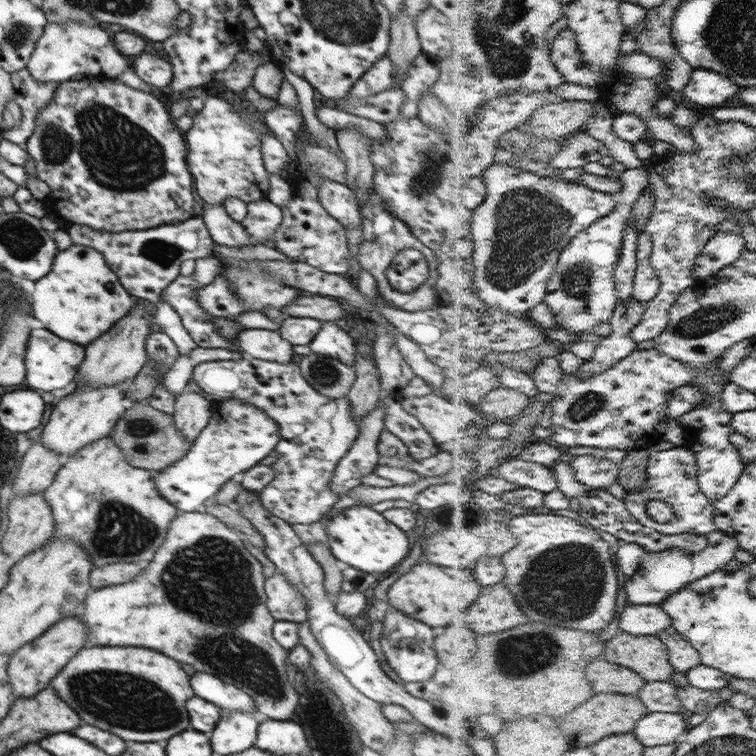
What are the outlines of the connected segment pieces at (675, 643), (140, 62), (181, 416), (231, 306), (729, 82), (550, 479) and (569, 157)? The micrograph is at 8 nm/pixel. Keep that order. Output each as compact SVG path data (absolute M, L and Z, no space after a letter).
M672 626L668 630L664 630L659 636L668 644L671 661L676 671L689 673L692 668L703 664L703 656L700 654L700 650L676 627Z
M154 54L138 55L132 69L145 83L161 89L168 88L173 79L173 66Z
M194 392L180 394L174 404L173 419L175 426L193 442L202 429L210 422L212 402Z
M220 275L205 288L197 290L195 296L200 304L199 308L212 317L222 317L235 321L237 316L248 312L243 308L244 304L240 300L236 300L227 279Z
M699 68L692 73L684 98L691 105L716 108L724 104L728 98L738 95L740 88L740 84L722 72Z
M511 457L503 461L493 472L518 483L519 486L530 485L546 494L560 489L554 467L539 462Z
M581 130L564 144L562 152L552 160L556 168L582 168L588 162L600 162L610 156L605 142L598 140L588 131Z

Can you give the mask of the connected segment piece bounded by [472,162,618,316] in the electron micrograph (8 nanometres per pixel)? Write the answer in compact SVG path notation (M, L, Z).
M495 162L484 174L489 194L486 202L474 209L472 229L475 238L475 290L490 307L501 307L520 316L531 316L536 306L547 302L547 293L563 251L580 232L612 214L612 210L618 207L618 194L593 189L584 182L539 176L509 166L508 163Z

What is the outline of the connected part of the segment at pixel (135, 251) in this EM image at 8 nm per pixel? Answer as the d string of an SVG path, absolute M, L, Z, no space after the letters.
M192 217L181 223L172 223L148 230L129 230L112 233L92 229L86 225L71 224L69 231L73 245L81 245L100 252L112 272L116 272L120 285L134 298L142 298L156 304L162 292L178 276L181 266L196 259L216 259L214 240L202 217Z

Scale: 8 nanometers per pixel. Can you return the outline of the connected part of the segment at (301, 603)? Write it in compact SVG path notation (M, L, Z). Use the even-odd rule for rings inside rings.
M275 572L272 577L266 578L264 588L266 607L274 615L275 621L308 621L308 599L292 587L290 579L284 573Z

